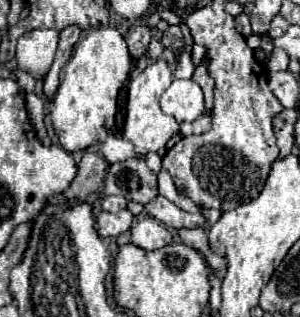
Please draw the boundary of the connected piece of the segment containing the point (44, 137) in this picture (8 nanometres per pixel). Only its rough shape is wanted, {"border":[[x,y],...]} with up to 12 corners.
{"border":[[36,93],[26,95],[28,117],[38,139],[48,147],[44,103]]}

